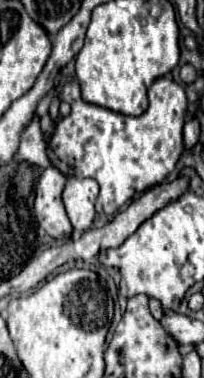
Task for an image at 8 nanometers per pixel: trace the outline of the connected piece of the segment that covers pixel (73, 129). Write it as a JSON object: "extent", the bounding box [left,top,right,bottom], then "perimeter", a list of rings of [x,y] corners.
{"extent":[48,78,186,214],"perimeter":[[[158,78],[148,88],[148,110],[134,118],[90,104],[82,98],[78,80],[64,84],[60,100],[70,104],[70,114],[56,122],[48,142],[48,158],[64,176],[94,178],[100,184],[98,206],[114,214],[134,196],[162,184],[182,156],[182,128],[186,122],[186,94],[174,80]]]}

